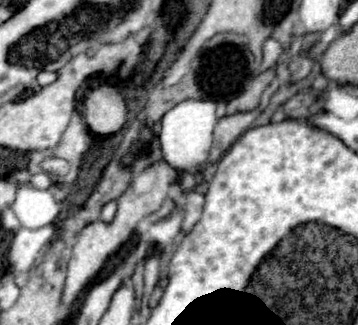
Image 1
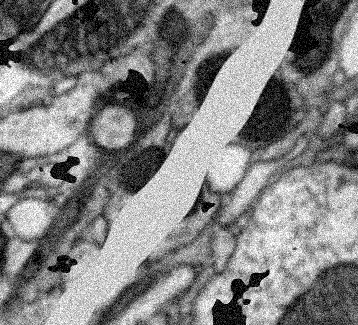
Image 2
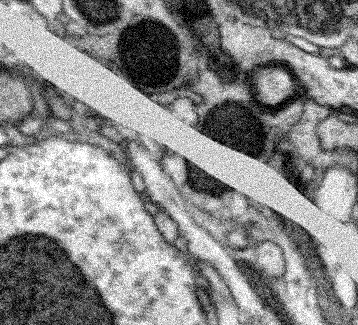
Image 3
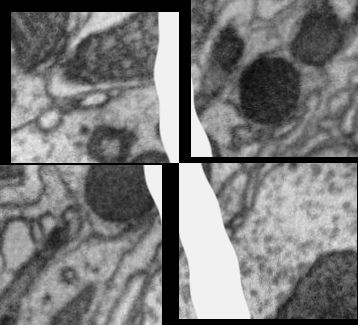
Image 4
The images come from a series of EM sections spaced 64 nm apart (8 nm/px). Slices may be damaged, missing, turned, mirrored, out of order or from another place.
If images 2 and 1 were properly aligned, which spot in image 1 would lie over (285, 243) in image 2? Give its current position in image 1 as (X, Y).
(255, 203)

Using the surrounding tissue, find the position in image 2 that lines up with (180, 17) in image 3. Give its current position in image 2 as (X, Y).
(191, 50)

